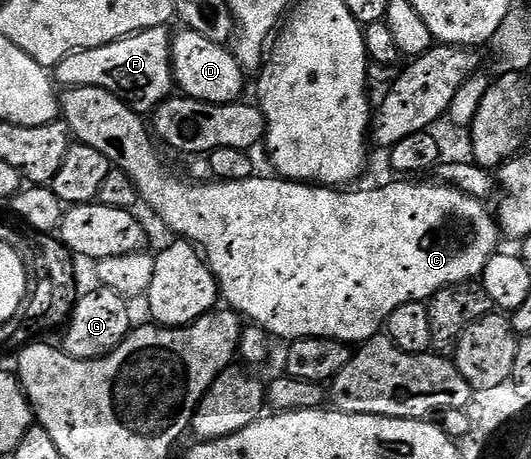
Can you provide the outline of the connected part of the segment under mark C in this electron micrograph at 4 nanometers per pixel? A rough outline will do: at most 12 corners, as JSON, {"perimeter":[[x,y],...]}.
{"perimeter":[[96,86],[61,118],[275,340],[365,343],[470,282],[496,215],[435,180],[190,182]]}

